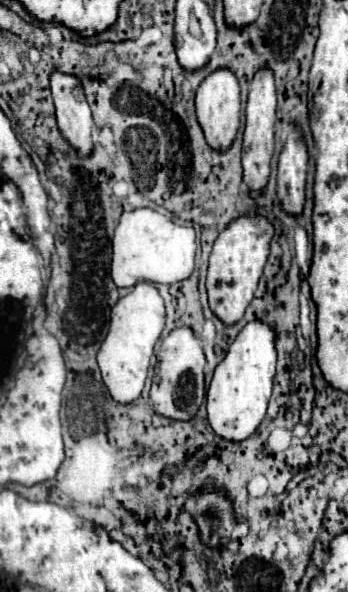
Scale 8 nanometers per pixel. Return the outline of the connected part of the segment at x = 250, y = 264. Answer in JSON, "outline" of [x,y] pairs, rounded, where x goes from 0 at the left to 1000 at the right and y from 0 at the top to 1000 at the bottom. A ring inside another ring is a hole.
{"outline":[[[690,363],[672,373],[661,373],[655,383],[626,397],[603,431],[592,488],[603,522],[649,549],[672,549],[701,535],[701,525],[741,485],[741,471],[753,468],[782,400],[787,380],[764,363]]]}

